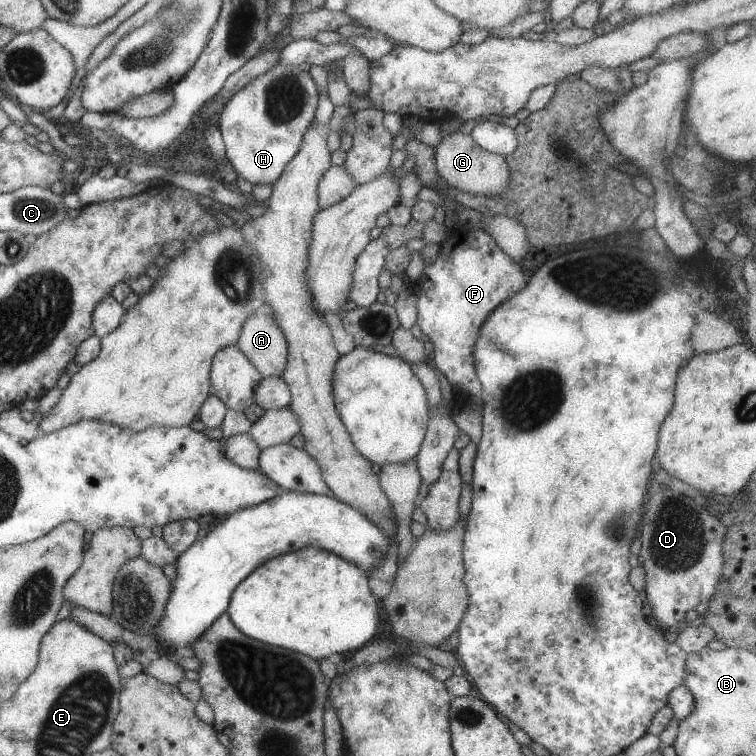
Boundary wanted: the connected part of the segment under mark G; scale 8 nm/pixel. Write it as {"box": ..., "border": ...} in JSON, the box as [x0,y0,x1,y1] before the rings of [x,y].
{"box":[435,131,510,197],"border":[[[456,131],[442,138],[435,146],[435,163],[447,184],[464,193],[479,193],[486,197],[500,196],[510,188],[509,166],[505,157],[480,148],[471,134]]]}

